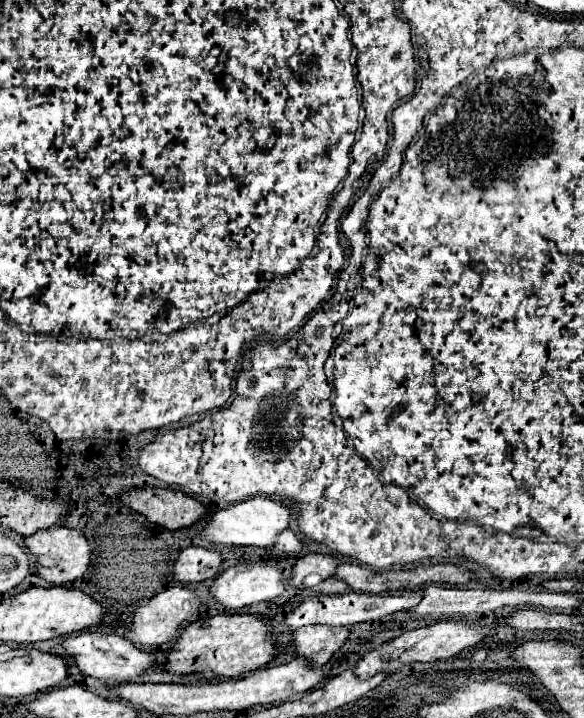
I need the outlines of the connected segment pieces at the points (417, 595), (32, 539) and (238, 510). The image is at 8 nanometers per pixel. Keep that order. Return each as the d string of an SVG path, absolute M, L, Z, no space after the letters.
M412 590L412 592L402 592L402 594L360 594L360 592L350 592L350 594L322 594L322 596L312 596L306 598L292 614L286 616L286 624L290 630L308 626L308 624L330 624L330 626L350 626L358 622L372 622L378 618L384 618L386 614L394 614L400 610L410 610L422 600L422 590Z
M66 526L38 530L34 536L26 536L24 544L36 556L38 574L54 586L64 586L64 584L70 584L70 582L82 578L86 574L86 570L92 562L92 554L94 554L94 548L88 542L88 538L82 532L78 532L74 528L66 528Z
M266 496L250 498L238 504L230 504L228 508L216 512L208 526L204 528L202 536L204 540L216 542L216 544L234 544L234 546L274 546L276 536L280 536L284 530L290 528L290 508L282 502L270 500Z

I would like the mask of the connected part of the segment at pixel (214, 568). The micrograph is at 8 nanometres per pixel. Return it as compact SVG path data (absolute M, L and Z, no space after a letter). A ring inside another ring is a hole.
M188 546L180 552L174 564L174 578L178 582L202 582L216 578L220 574L222 556L216 550L208 550L202 546Z

